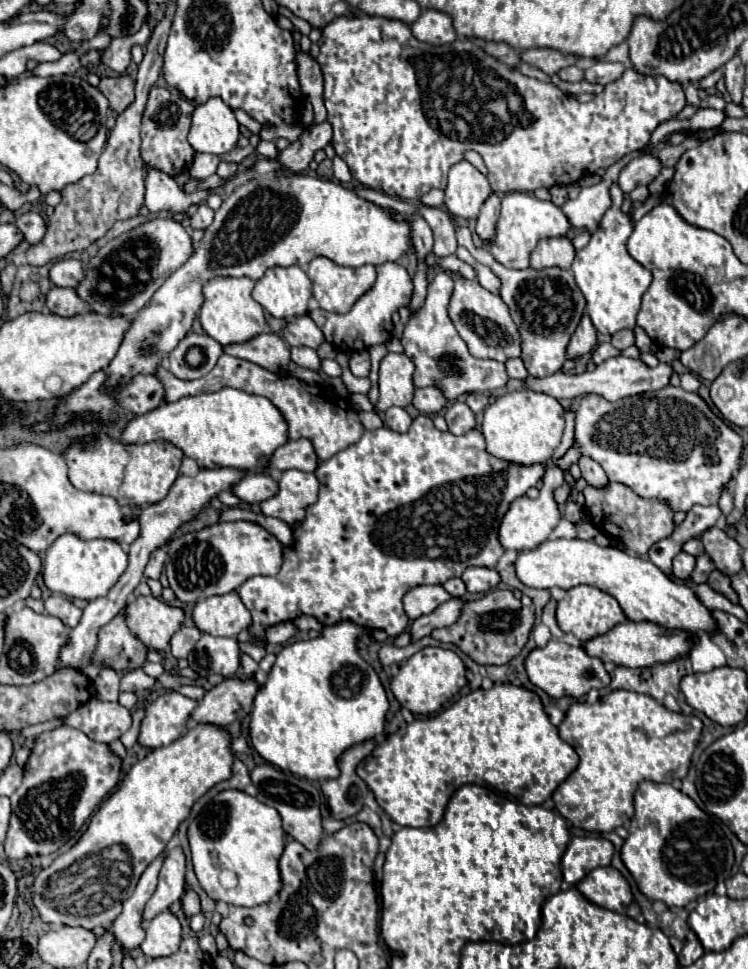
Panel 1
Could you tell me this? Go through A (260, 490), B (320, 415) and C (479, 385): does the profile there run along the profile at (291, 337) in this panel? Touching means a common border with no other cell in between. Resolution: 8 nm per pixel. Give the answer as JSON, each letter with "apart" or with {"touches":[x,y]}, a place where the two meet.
{"A":"apart","B":"apart","C":"apart"}

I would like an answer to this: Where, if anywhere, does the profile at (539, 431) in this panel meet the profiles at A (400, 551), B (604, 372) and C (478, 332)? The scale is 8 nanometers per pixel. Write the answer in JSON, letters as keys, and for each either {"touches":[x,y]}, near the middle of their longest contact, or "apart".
{"A":{"touches":[501,459]},"B":{"touches":[543,392]},"C":"apart"}

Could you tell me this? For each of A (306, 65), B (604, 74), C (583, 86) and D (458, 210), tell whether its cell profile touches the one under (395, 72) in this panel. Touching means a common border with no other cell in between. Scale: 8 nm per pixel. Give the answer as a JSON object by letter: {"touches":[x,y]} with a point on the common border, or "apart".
{"A":{"touches":[319,66]},"B":{"touches":[617,78]},"C":{"touches":[562,90]},"D":{"touches":[449,171]}}

